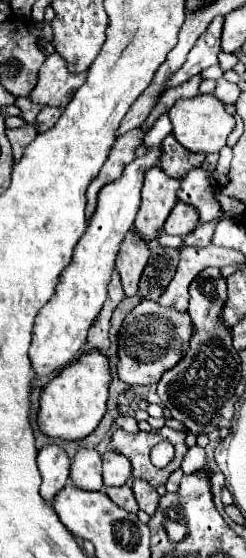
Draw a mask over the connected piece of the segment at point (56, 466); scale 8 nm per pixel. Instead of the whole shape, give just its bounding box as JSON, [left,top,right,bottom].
[37,444,71,502]

